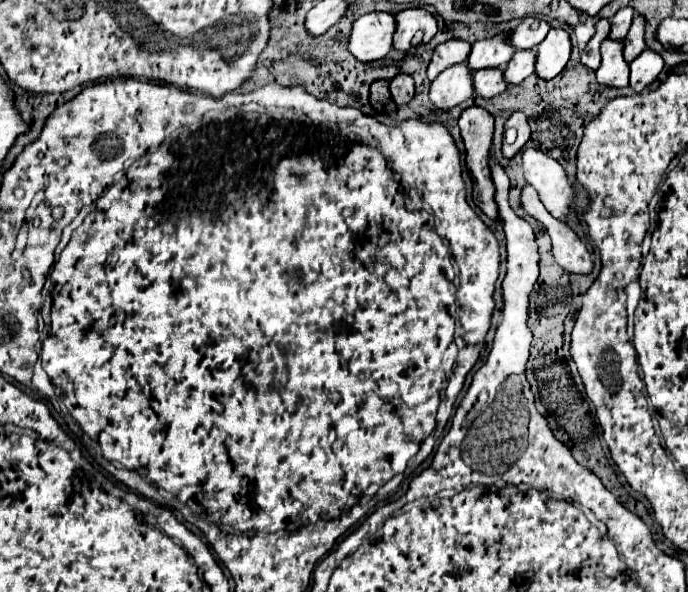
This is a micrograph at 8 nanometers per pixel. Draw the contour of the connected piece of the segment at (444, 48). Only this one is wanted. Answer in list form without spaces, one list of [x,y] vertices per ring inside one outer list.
[[[449,40],[449,42],[439,44],[427,68],[427,78],[435,80],[439,72],[443,72],[443,68],[451,68],[451,64],[465,62],[469,52],[471,52],[471,44],[467,44],[465,40]]]

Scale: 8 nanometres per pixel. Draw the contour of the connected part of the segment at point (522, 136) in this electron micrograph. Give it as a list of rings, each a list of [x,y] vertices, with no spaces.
[[[515,112],[505,122],[505,138],[503,138],[503,156],[513,158],[529,140],[531,128],[527,122],[527,116],[523,112]]]

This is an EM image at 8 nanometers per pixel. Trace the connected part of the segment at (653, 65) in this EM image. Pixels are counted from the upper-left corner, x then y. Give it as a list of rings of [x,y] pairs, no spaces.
[[[643,50],[643,54],[631,62],[631,78],[629,78],[631,88],[635,92],[643,92],[649,84],[655,82],[661,70],[663,70],[663,58],[655,52]]]

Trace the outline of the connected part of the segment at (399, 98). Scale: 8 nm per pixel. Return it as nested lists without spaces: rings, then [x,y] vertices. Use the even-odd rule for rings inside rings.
[[[399,74],[389,82],[389,90],[391,90],[391,98],[397,106],[405,106],[411,102],[411,98],[415,96],[415,86],[413,86],[413,78],[407,74]]]

